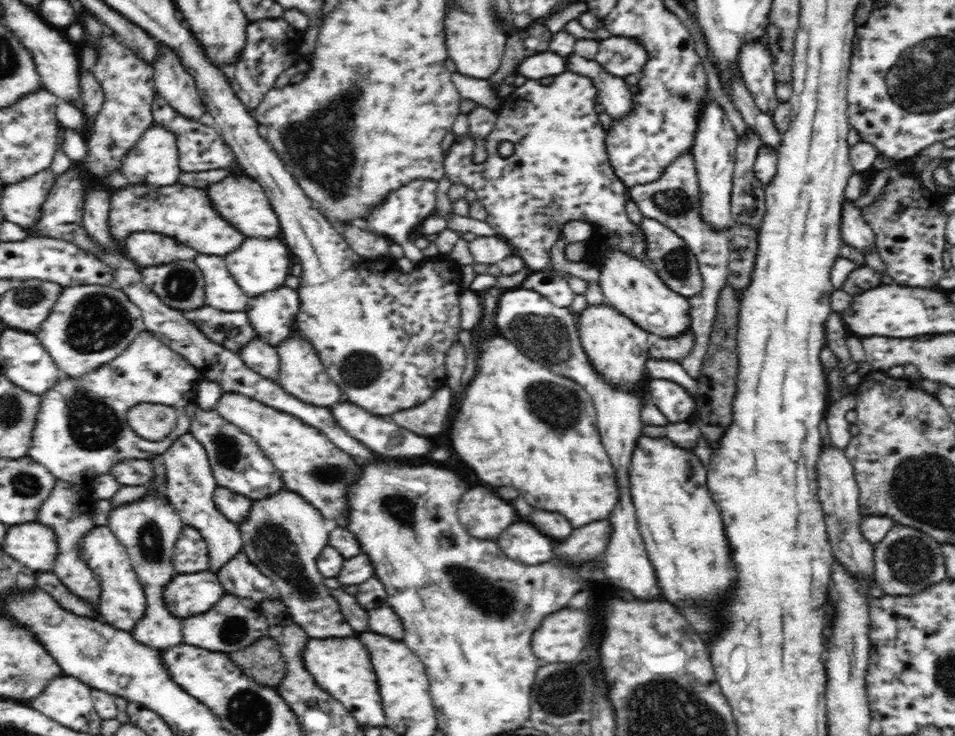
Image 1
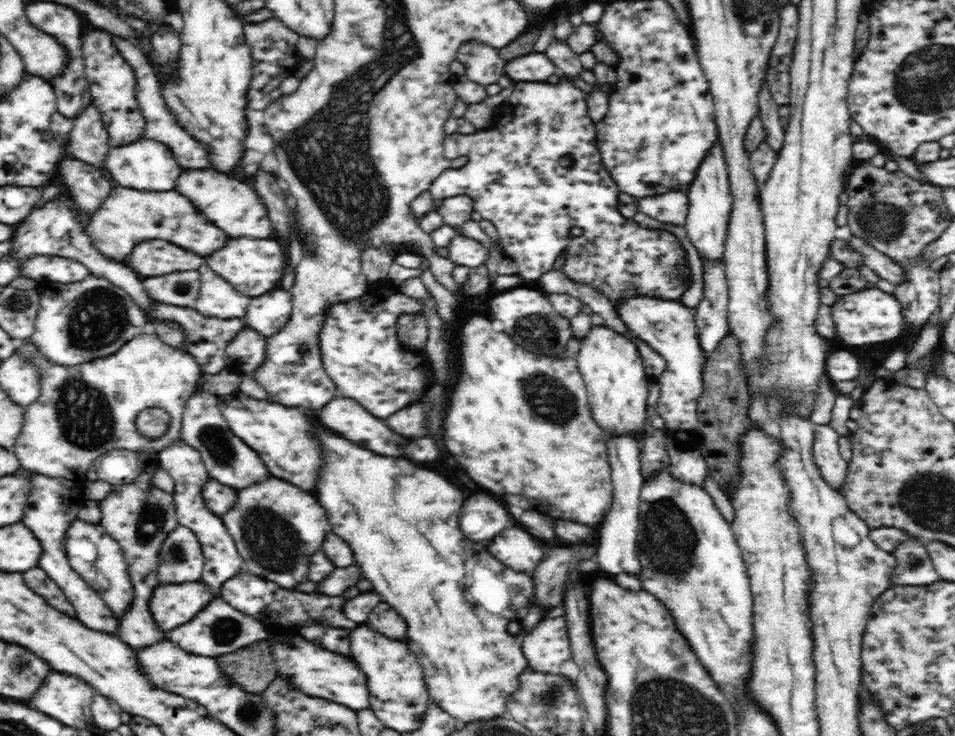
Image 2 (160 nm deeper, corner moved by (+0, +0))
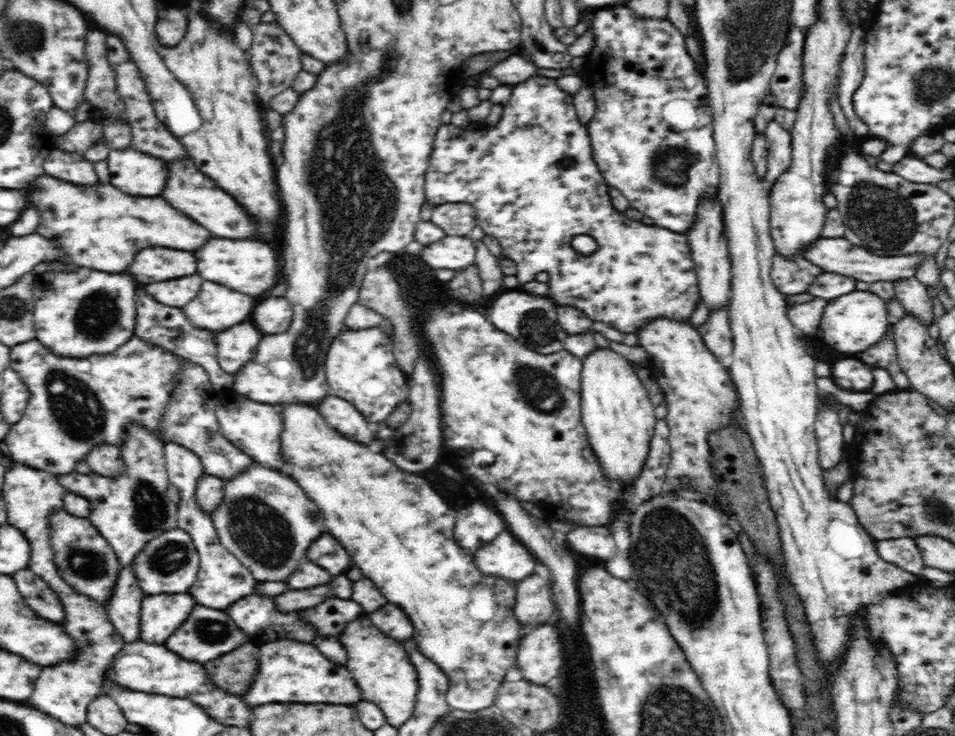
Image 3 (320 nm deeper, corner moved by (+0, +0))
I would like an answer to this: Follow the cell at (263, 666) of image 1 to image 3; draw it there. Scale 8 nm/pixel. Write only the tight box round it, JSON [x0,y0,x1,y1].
[204,642,259,696]

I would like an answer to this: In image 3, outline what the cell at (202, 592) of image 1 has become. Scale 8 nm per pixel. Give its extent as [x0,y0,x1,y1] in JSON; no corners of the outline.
[142,592,199,644]

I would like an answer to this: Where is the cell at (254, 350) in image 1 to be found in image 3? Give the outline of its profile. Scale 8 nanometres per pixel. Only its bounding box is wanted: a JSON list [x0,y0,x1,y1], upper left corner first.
[215,321,264,374]

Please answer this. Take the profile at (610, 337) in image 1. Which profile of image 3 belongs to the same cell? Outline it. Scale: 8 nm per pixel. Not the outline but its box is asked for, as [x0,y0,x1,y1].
[581,350,657,488]

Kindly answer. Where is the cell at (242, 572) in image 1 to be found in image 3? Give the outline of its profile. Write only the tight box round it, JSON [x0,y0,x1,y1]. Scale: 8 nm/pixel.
[227,590,315,647]

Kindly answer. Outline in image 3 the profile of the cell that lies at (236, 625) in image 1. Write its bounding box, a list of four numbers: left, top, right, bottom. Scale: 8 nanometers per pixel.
[164,605,251,664]

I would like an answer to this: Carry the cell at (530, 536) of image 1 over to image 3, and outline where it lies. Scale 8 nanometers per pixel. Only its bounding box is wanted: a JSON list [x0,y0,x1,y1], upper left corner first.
[480,532,536,582]

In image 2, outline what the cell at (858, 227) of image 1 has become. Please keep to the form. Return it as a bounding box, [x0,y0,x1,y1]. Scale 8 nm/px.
[849,236,903,286]

